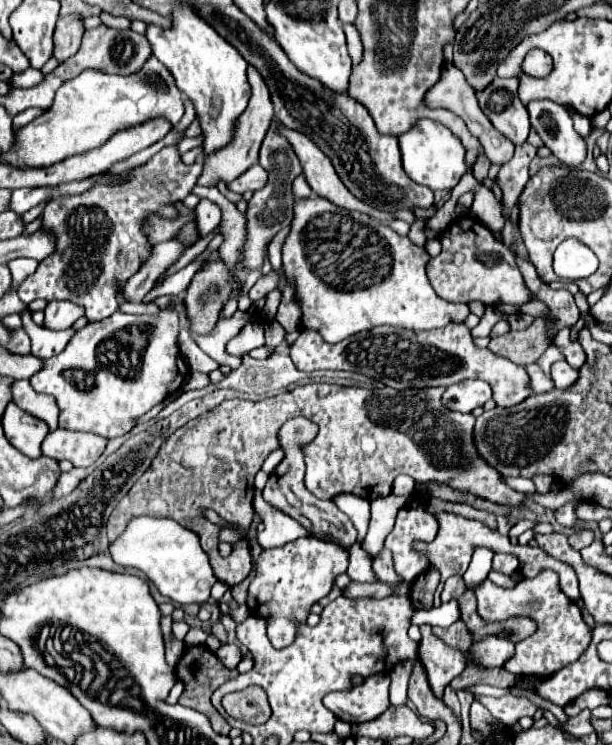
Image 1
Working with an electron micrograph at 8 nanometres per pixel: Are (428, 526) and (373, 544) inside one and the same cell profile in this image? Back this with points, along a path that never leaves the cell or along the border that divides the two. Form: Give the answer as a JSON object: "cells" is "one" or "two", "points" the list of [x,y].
{"cells":"two","points":[[385,548],[386,537],[393,531],[400,509],[409,506],[410,501],[416,495]]}

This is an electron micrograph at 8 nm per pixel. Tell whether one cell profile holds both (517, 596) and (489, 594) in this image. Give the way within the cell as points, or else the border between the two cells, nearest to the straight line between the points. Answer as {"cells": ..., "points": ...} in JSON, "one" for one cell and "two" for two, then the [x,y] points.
{"cells":"one","points":[[503,596]]}

